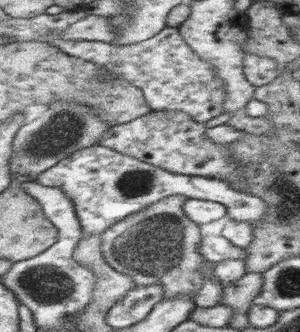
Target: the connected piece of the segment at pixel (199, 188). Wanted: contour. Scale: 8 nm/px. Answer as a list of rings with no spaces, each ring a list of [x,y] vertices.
[[[99,145],[77,151],[71,158],[62,159],[59,164],[41,174],[38,181],[53,187],[63,186],[67,195],[77,203],[77,214],[83,222],[83,239],[99,233],[105,234],[107,229],[128,216],[177,194],[224,204],[231,219],[247,222],[253,227],[261,222],[263,214],[267,212],[267,203],[263,199],[235,190],[220,178],[177,174],[131,155],[111,152]]]

